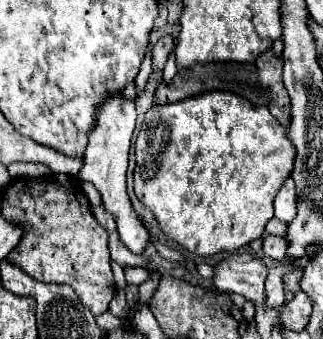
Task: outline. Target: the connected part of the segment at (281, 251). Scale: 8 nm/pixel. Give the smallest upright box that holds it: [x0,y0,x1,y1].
[265,235,287,261]

